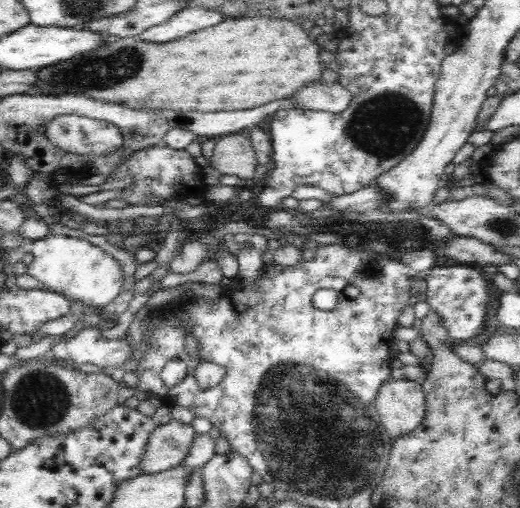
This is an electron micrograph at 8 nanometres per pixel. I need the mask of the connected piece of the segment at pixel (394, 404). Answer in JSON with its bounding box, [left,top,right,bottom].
[374,376,425,439]

